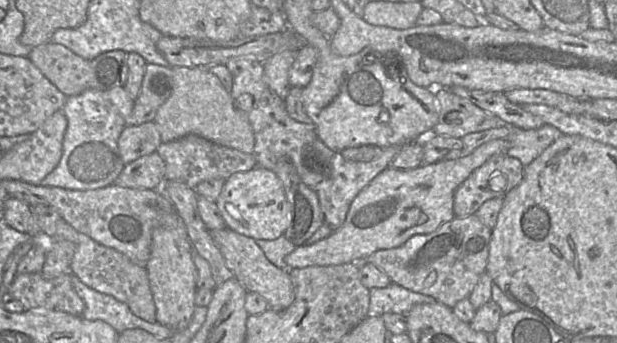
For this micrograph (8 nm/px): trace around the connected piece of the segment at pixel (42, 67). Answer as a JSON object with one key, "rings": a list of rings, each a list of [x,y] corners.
{"rings":[[[48,42],[32,49],[28,58],[66,97],[75,96],[88,89],[100,91],[124,87],[128,77],[127,54],[115,50],[102,53],[96,58],[84,59],[63,45]]]}

